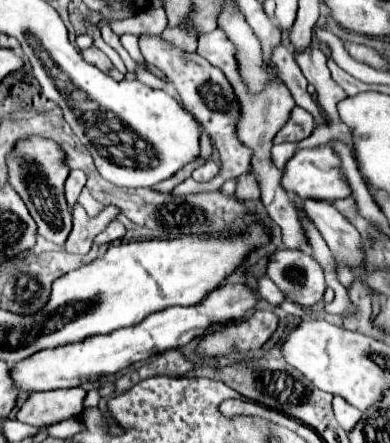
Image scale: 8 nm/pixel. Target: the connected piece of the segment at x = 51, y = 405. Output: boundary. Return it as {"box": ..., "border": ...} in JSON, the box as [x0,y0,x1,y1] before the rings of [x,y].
{"box":[18,387,86,427],"border":[[[82,387],[56,389],[48,393],[32,393],[18,411],[18,421],[30,423],[36,427],[52,425],[70,417],[76,417],[82,411],[86,391]]]}

